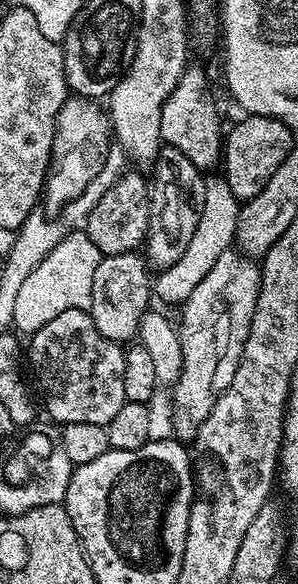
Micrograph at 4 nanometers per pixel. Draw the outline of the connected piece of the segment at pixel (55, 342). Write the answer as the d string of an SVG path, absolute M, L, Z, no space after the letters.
M68 310L54 317L52 321L34 332L28 339L28 367L34 370L34 379L42 390L40 403L46 406L46 411L58 422L58 425L67 423L87 423L105 427L120 413L120 409L127 403L124 397L124 357L126 356L123 344L112 341L96 329L87 310Z

